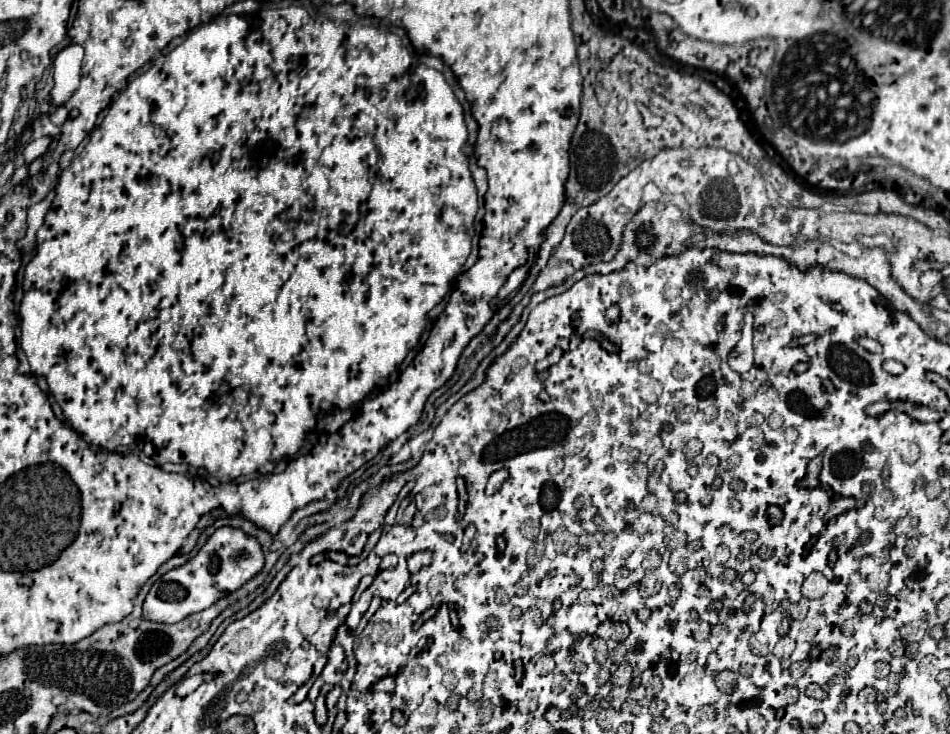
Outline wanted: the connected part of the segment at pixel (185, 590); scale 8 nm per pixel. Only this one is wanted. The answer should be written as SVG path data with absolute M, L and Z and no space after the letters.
M221 526L207 538L203 548L187 564L165 572L163 576L159 576L159 580L153 582L143 602L143 618L165 624L181 622L185 616L209 608L221 596L243 586L261 568L263 550L259 540L255 540L255 536L239 532L239 528Z

